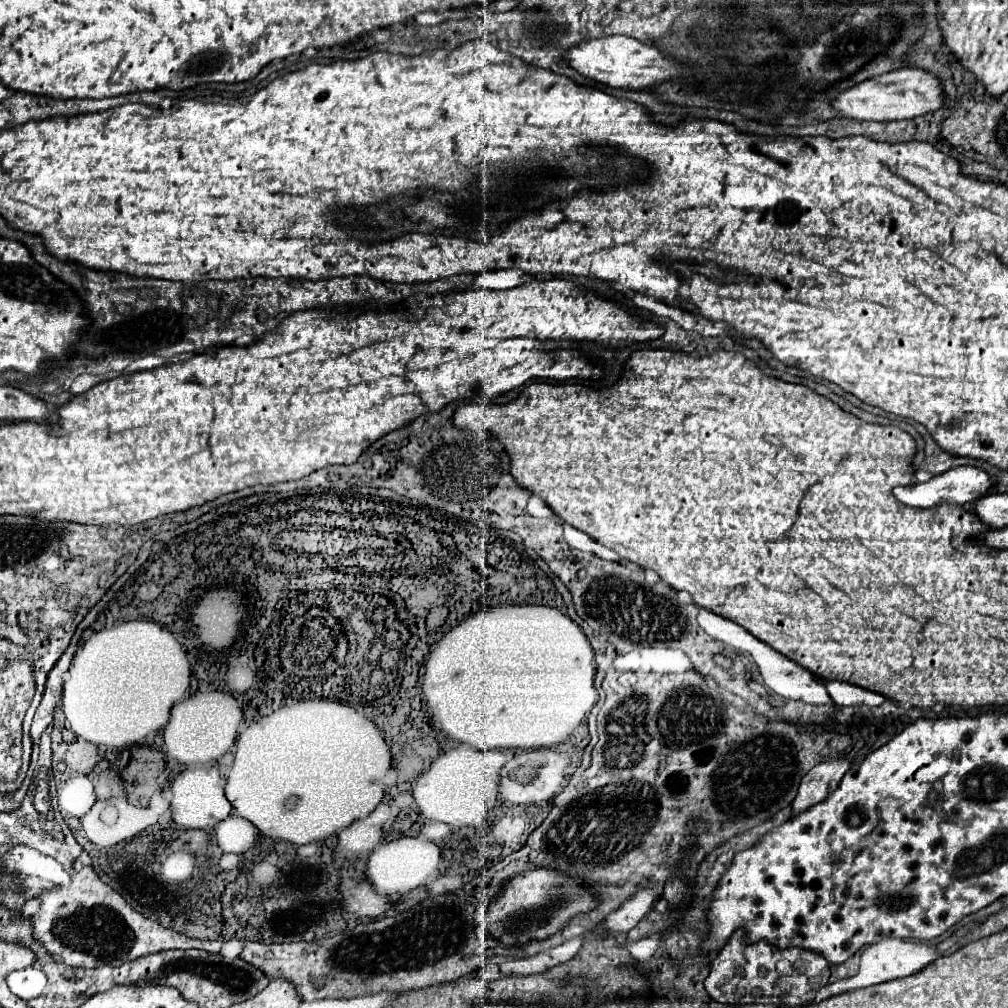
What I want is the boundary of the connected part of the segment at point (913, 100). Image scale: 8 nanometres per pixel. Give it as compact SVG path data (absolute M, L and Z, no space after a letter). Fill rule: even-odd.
M900 68L876 78L870 78L862 82L860 86L854 86L846 92L842 92L834 100L834 108L840 110L840 114L854 118L854 120L910 120L916 116L924 116L930 112L936 112L944 106L946 92L942 86L942 80L920 68Z

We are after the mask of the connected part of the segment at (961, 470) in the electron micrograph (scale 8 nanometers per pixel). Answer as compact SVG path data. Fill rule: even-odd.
M958 466L958 468L952 468L944 474L934 476L926 484L898 486L898 488L894 488L894 496L896 496L896 500L900 500L902 504L912 506L912 508L932 508L932 506L938 506L942 502L966 504L966 502L974 502L974 500L986 496L994 484L996 484L996 478L992 478L986 470L976 468L976 466Z

